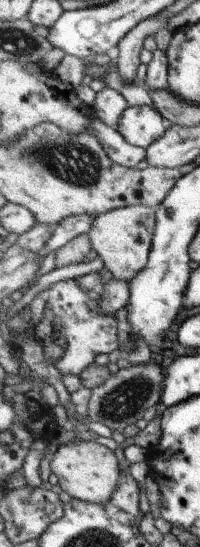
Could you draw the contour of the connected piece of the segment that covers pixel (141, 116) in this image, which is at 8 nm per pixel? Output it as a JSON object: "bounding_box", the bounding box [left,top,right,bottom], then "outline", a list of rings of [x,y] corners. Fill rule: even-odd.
{"bounding_box":[117,105,169,149],"outline":[[[143,105],[130,106],[123,113],[117,129],[127,142],[147,149],[167,132],[169,125],[157,109]]]}

